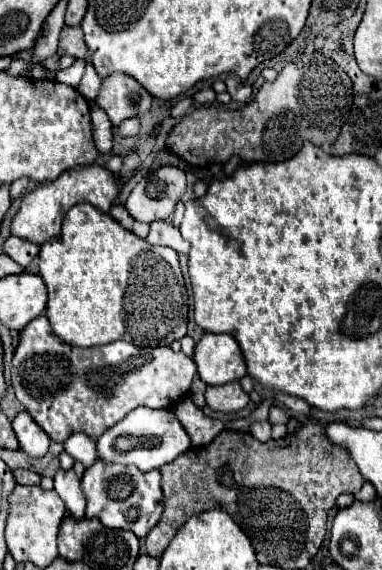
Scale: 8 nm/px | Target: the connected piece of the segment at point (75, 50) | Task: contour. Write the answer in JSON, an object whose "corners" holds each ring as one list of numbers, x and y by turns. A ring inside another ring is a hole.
{"corners":[[64,26,60,34,60,44,58,44,58,56,74,56,74,58,86,58,88,48,82,40,82,28,80,26]]}

